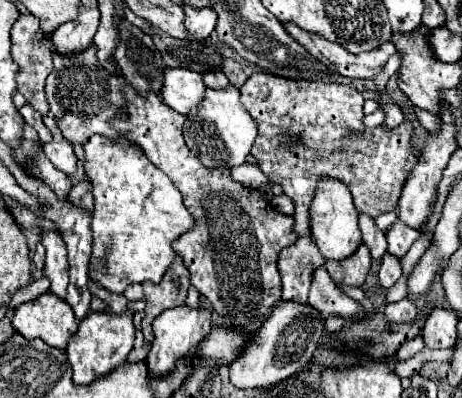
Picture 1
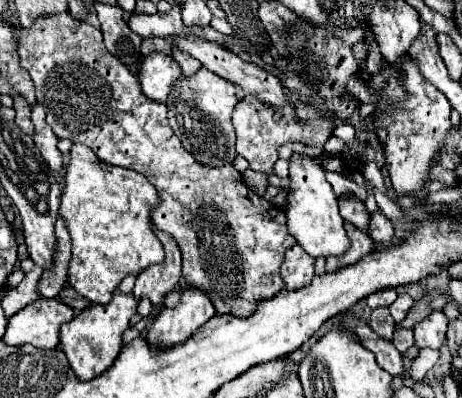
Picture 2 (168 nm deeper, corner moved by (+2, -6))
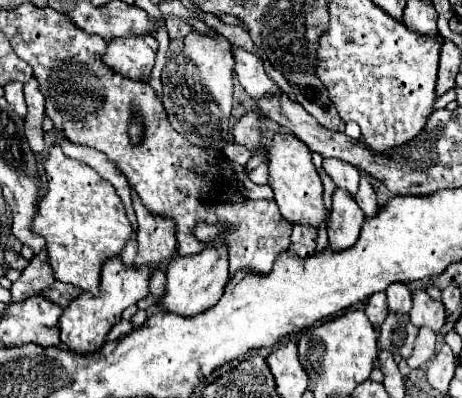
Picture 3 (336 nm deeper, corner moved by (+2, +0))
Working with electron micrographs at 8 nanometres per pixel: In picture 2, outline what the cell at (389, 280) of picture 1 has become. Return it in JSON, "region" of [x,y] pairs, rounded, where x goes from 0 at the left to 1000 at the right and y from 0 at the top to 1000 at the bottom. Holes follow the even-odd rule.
{"region":[[[825,726],[825,731],[812,731],[812,736],[803,736],[794,746],[794,766],[803,776],[812,776],[820,766],[838,766],[842,771],[855,751],[859,751],[859,731],[855,726]]]}

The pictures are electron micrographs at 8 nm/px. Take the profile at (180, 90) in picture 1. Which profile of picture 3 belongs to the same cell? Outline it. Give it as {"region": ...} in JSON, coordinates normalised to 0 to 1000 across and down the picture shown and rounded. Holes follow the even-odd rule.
{"region":[[[279,88],[262,98],[240,98],[219,148],[240,173],[253,173],[253,183],[271,193],[288,193],[288,204],[318,204],[335,158],[335,133],[340,133],[335,123],[340,123],[340,103],[327,88]]]}

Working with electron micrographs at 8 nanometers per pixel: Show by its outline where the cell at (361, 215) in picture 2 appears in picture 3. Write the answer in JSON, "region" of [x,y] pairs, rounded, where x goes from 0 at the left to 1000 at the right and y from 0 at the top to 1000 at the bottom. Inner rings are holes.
{"region":[[[699,399],[699,425],[703,435],[721,450],[721,460],[738,475],[751,475],[760,490],[773,485],[773,465],[777,465],[777,430],[742,405],[729,399]]]}

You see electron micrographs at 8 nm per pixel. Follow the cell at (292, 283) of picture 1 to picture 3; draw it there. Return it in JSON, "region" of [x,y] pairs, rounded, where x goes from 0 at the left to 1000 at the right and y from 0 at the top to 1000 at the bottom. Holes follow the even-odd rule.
{"region":[[[634,560],[634,585],[630,585],[626,626],[660,651],[660,646],[682,636],[682,616],[686,616],[686,575],[673,570],[673,565]]]}

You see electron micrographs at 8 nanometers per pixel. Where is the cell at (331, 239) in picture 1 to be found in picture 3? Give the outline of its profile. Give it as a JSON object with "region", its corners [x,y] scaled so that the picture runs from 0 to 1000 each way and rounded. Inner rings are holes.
{"region":[[[600,334],[587,354],[587,364],[578,369],[578,420],[582,420],[582,470],[595,485],[604,535],[621,555],[690,570],[712,545],[712,535],[703,530],[703,515],[699,515],[695,450],[673,405],[673,379],[656,354],[647,354],[630,334]]]}

